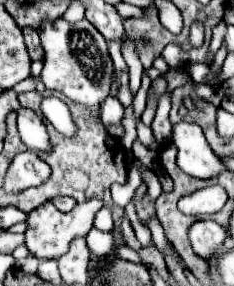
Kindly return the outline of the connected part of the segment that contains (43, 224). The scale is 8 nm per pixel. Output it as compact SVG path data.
M92 197L90 201L78 203L70 213L58 211L50 201L42 203L28 215L28 231L26 231L26 247L28 251L38 259L58 259L62 253L66 253L70 241L74 237L86 237L88 231L94 227L94 217L102 209L102 199Z

